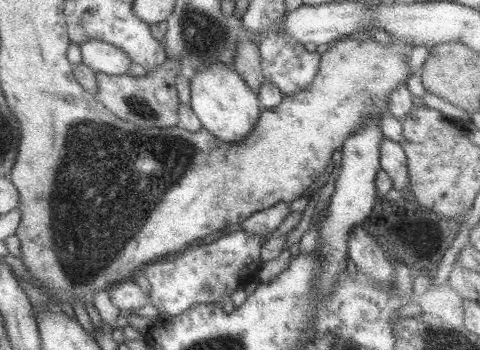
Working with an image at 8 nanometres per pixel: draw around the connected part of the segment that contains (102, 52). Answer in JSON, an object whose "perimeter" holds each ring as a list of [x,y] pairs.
{"perimeter":[[[88,40],[79,43],[78,47],[82,63],[93,72],[127,74],[130,58],[120,48],[100,40]]]}

